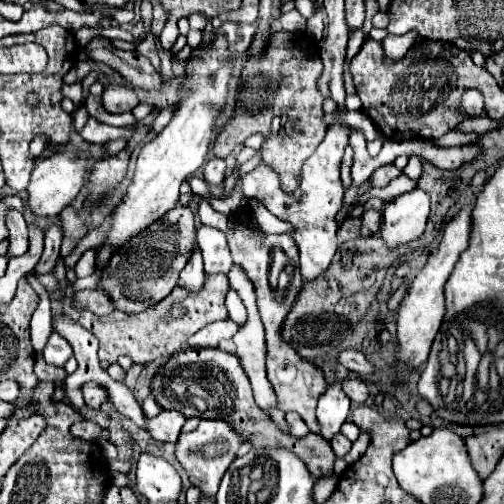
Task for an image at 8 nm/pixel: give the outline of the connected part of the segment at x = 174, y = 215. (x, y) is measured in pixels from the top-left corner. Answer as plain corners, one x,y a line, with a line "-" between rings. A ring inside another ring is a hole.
177,205
171,211
167,211
163,217
165,219
157,219
139,235
135,235
129,243
125,243
109,259
109,263
101,273
99,285
109,295
117,311
135,315
165,299
177,287
179,273
193,255
197,241
197,225
195,225
193,209
-
119,277
123,281
119,281

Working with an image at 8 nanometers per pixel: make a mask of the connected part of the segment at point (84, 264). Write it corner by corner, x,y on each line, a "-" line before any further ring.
89,249
82,254
82,256
78,260
74,268
74,272
77,278
90,276
95,272
96,258
97,258
97,253
93,249

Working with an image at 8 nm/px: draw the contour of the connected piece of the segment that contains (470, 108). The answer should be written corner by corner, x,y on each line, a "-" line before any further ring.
479,89
465,91
461,97
461,105
459,105
457,113
463,115
463,119
487,119
489,115
485,111
483,93

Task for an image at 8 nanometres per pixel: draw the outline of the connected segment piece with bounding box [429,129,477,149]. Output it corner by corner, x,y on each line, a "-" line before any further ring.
453,129
453,131
449,131
443,137
430,139
429,141
434,145
449,149
449,147
461,147
461,145
473,141
473,139
477,139
477,135
463,135
463,133
459,133
459,131

